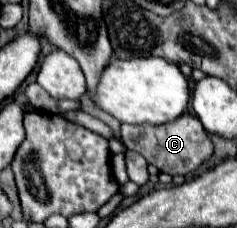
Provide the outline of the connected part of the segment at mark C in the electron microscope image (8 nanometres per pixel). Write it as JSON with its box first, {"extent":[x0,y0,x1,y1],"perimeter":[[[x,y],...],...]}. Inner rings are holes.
{"extent":[122,114,214,176],"perimeter":[[[184,114],[174,122],[160,124],[160,126],[134,126],[134,124],[122,124],[122,142],[128,150],[136,150],[146,158],[148,164],[154,164],[160,172],[166,172],[170,176],[176,174],[190,174],[196,172],[206,160],[210,160],[214,152],[214,144],[200,124],[198,118]]]}

